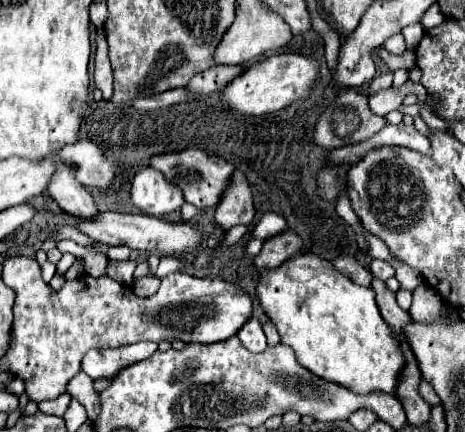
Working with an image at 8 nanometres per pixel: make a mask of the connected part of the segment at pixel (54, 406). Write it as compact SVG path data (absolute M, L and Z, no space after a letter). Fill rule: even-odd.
M64 392L60 398L54 398L54 400L50 400L50 402L40 402L40 410L42 410L44 414L64 416L66 410L68 410L68 406L70 406L70 400L72 400L72 396Z

